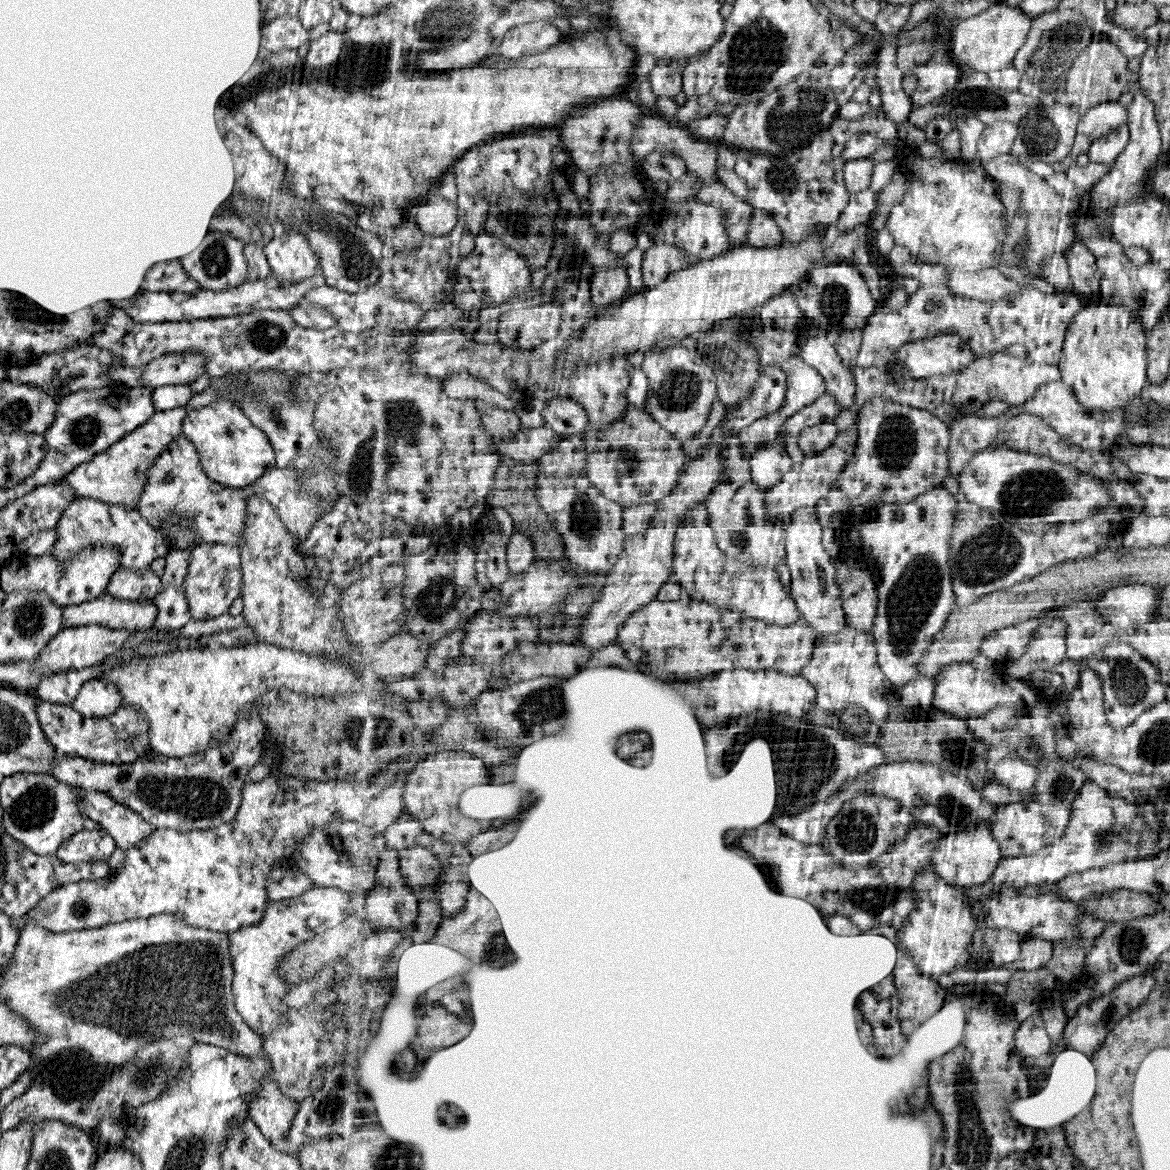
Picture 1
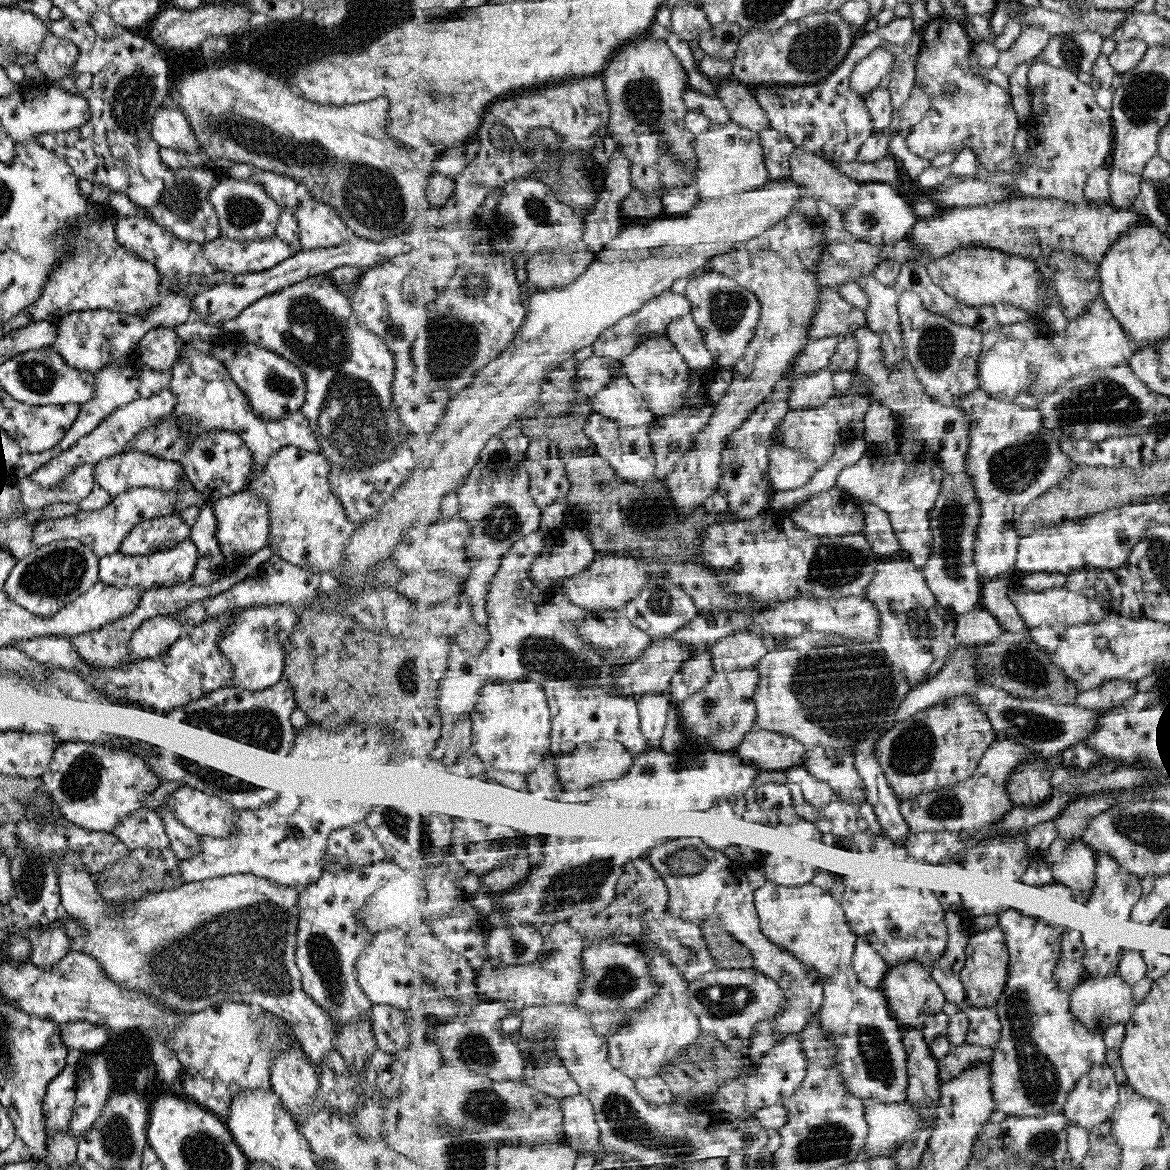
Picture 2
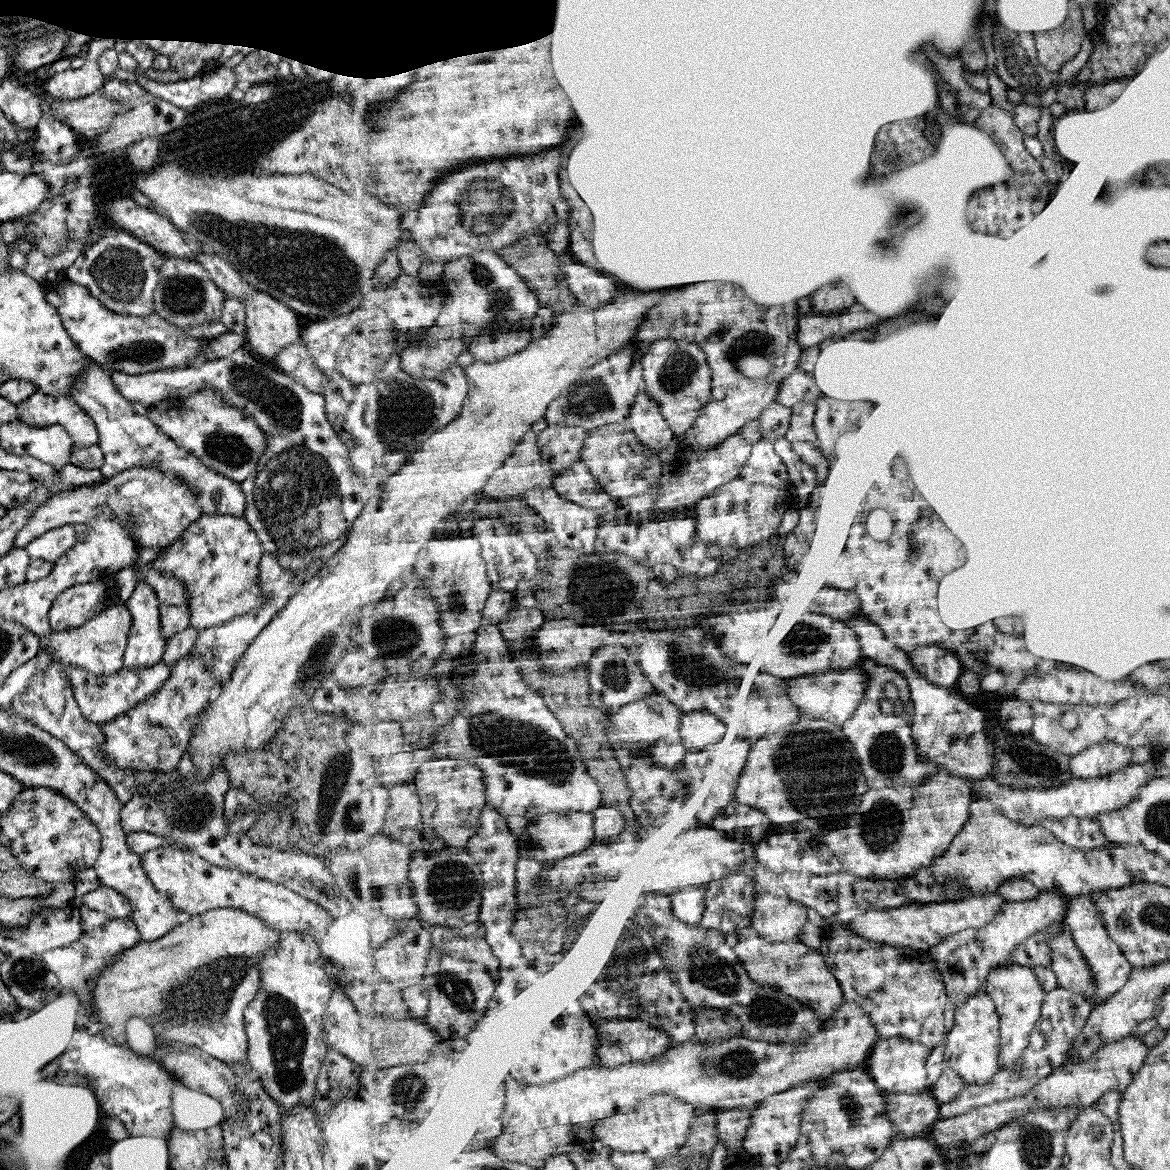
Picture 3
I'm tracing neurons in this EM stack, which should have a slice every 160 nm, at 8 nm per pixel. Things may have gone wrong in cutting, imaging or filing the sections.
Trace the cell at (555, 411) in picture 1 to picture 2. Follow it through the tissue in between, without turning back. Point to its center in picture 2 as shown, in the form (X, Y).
(653, 320)

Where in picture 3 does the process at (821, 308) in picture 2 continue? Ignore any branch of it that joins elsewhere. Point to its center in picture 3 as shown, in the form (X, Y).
(799, 387)

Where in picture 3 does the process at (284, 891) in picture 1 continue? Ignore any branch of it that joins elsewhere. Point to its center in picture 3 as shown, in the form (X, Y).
(189, 809)

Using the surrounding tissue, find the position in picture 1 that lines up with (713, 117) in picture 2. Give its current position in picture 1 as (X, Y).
(684, 191)

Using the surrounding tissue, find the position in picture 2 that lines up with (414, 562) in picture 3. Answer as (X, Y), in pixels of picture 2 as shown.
(464, 486)

